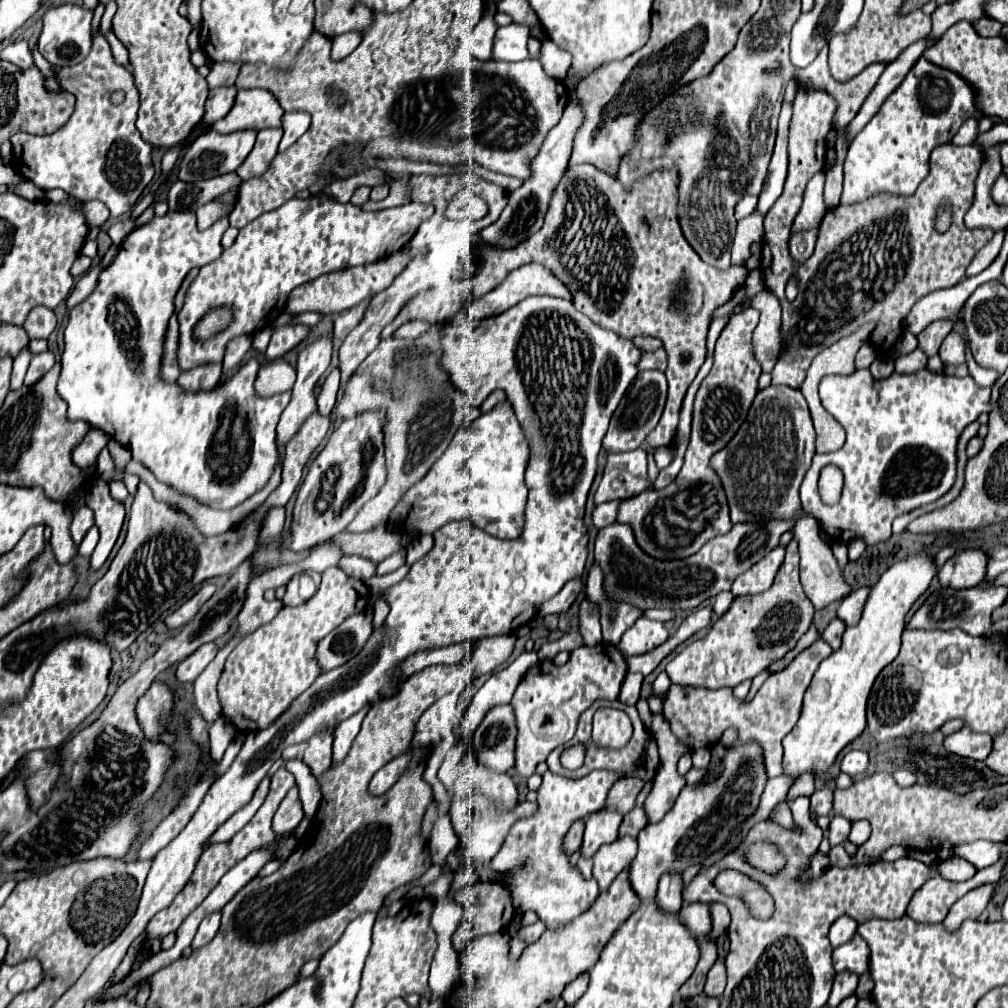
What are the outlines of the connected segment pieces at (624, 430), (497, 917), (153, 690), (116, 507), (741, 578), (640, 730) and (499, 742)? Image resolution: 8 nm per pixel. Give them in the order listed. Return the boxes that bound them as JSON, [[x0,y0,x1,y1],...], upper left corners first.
[[603,370,667,454],[453,882,513,952],[137,682,173,740],[87,478,125,570],[731,546,785,596],[546,700,659,782],[471,704,517,772]]

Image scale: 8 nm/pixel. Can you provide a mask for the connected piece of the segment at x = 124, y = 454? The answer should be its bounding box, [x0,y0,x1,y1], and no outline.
[107,440,131,470]

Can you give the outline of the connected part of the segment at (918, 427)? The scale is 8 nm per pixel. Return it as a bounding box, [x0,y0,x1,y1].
[799,368,991,544]

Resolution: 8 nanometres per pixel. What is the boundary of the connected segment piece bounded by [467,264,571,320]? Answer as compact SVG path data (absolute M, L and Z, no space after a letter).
M527 264L527 266L521 266L517 270L513 270L495 290L491 290L489 294L473 300L469 304L469 314L477 320L483 320L483 318L491 318L491 316L497 316L497 314L503 314L507 312L509 308L513 308L517 302L521 302L523 298L527 296L535 296L535 294L545 294L545 296L557 296L557 298L565 298L565 300L571 300L571 292L567 290L567 286L555 278L545 266L541 264Z

